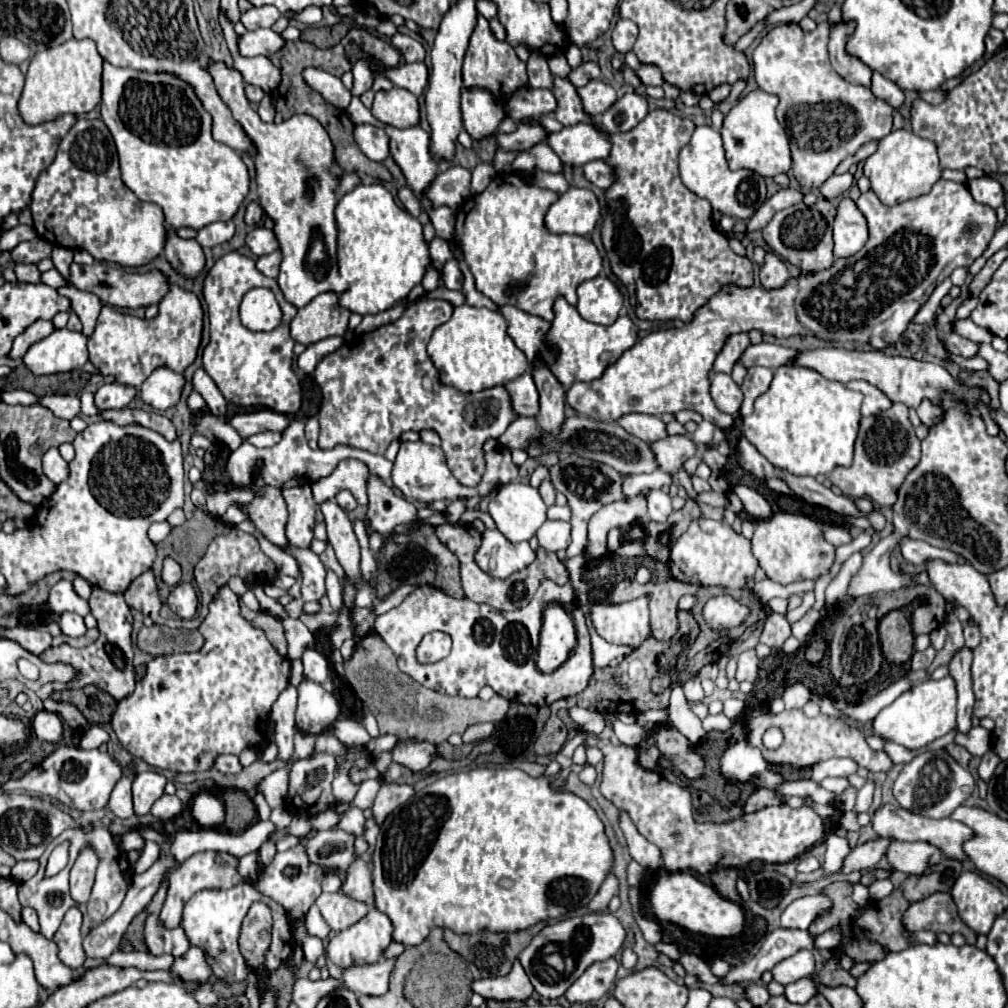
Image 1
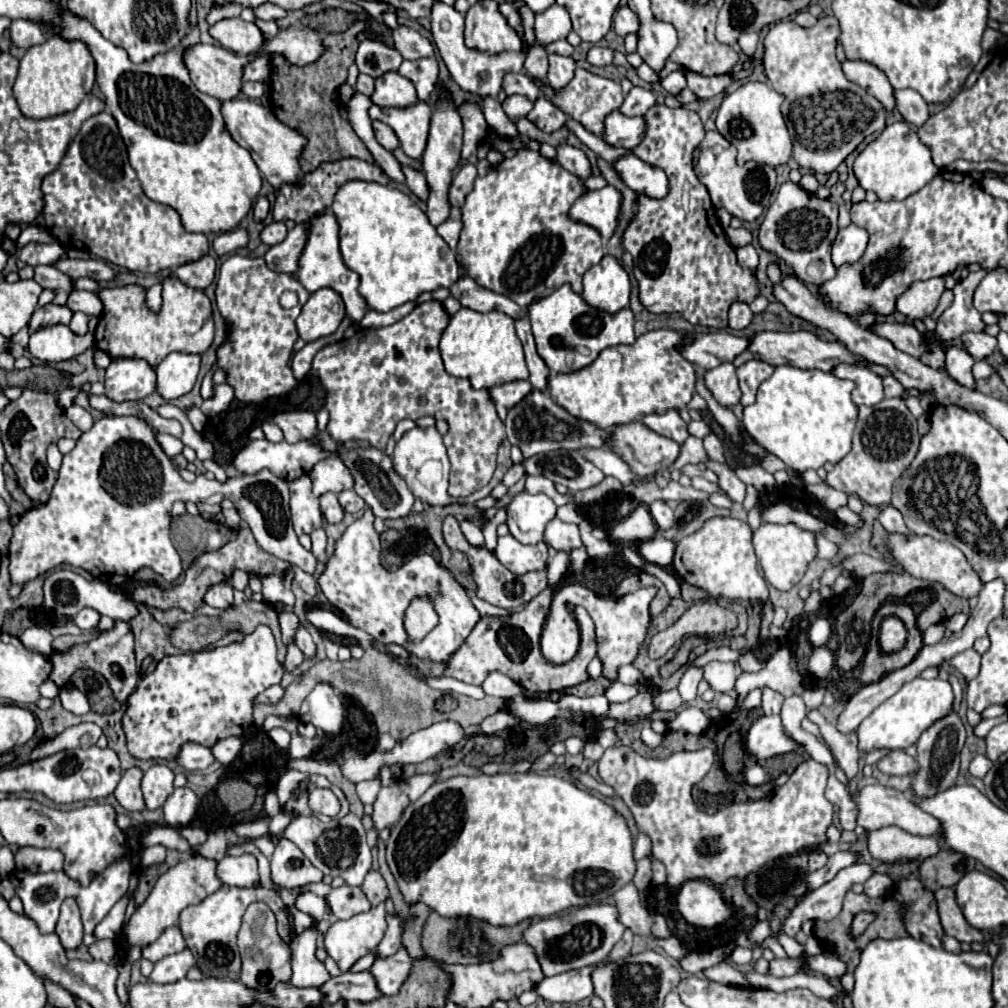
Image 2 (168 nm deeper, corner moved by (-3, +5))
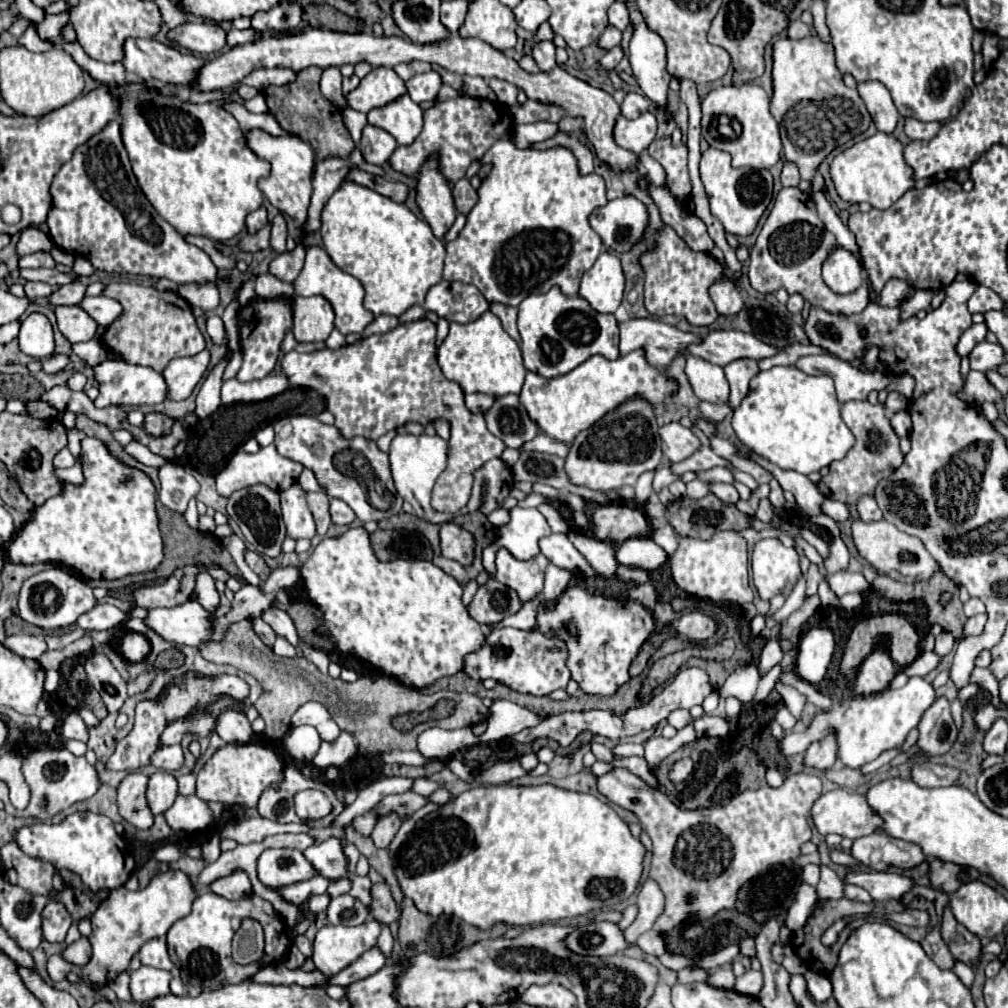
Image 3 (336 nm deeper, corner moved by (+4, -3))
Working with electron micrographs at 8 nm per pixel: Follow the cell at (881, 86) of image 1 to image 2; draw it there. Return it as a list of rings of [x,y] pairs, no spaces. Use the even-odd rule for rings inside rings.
[[[896,89],[894,101],[896,101],[896,111],[902,115],[906,123],[920,127],[930,117],[926,101],[914,89]]]

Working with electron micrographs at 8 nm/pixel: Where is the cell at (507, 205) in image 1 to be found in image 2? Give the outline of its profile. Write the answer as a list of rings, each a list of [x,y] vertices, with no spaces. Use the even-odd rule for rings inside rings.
[[[520,149],[512,159],[504,159],[484,177],[478,177],[472,193],[466,197],[462,205],[462,233],[456,247],[458,261],[466,265],[470,277],[480,287],[506,295],[520,307],[530,307],[564,283],[570,283],[574,293],[582,293],[582,275],[604,257],[600,233],[590,225],[568,219],[568,209],[582,193],[584,187],[576,175],[544,159],[540,151]]]

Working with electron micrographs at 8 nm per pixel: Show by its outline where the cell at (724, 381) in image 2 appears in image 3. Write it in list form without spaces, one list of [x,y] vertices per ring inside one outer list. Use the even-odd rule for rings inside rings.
[[[687,357],[685,375],[701,401],[709,403],[727,403],[729,401],[729,383],[719,365],[701,361],[701,357]]]

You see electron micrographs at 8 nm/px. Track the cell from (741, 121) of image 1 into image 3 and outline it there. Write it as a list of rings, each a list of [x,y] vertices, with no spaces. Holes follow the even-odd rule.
[[[755,83],[717,87],[701,101],[701,135],[703,139],[733,157],[733,167],[749,165],[753,169],[769,169],[781,159],[779,125],[769,113],[769,95]]]

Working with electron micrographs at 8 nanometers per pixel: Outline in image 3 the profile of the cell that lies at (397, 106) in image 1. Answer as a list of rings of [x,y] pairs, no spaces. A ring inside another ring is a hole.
[[[373,67],[361,79],[359,87],[345,95],[345,101],[347,101],[347,107],[369,113],[371,109],[387,105],[389,101],[395,101],[405,93],[407,93],[405,83],[393,69]]]

